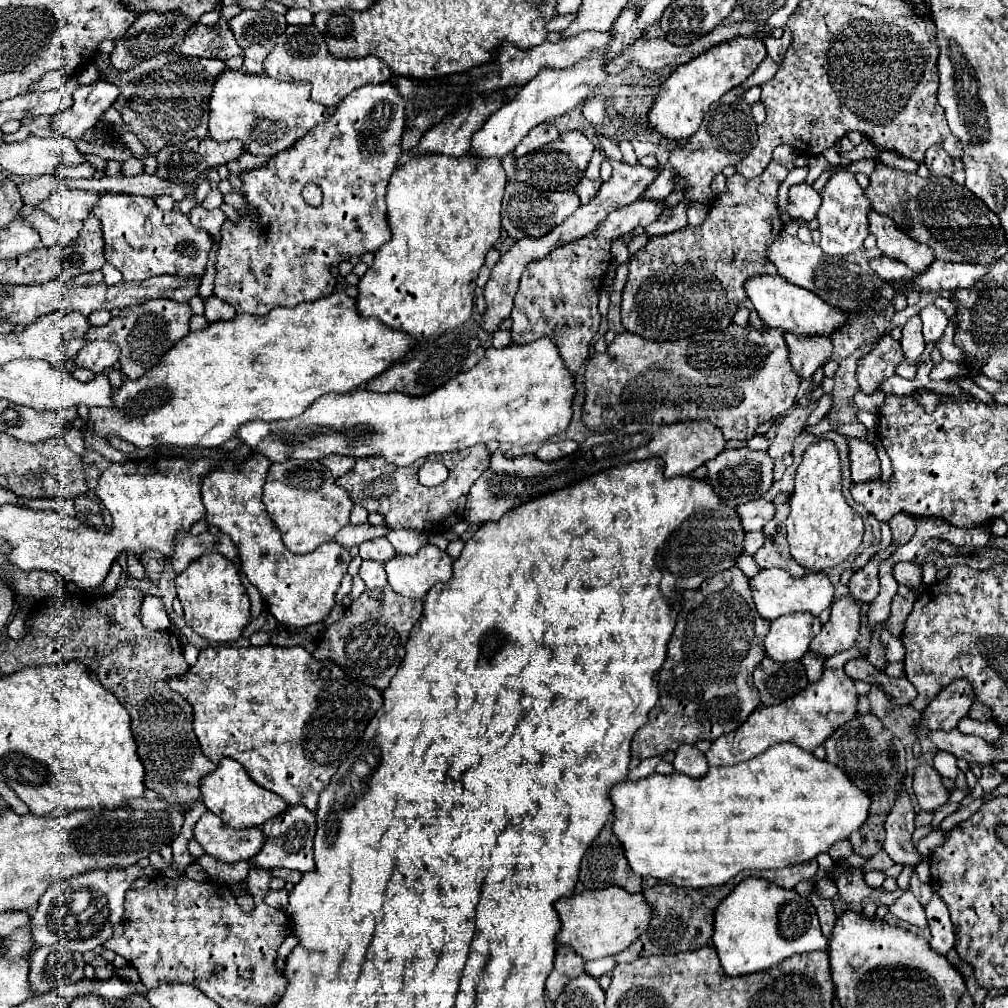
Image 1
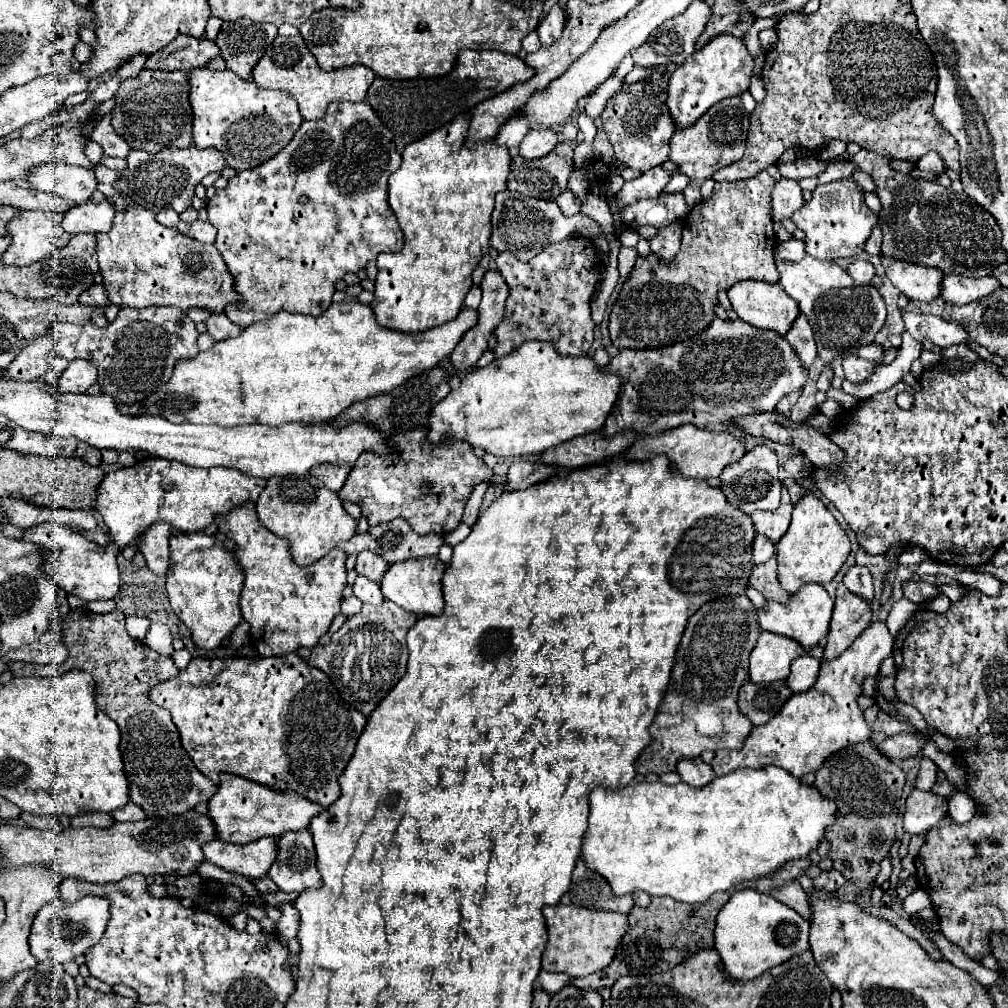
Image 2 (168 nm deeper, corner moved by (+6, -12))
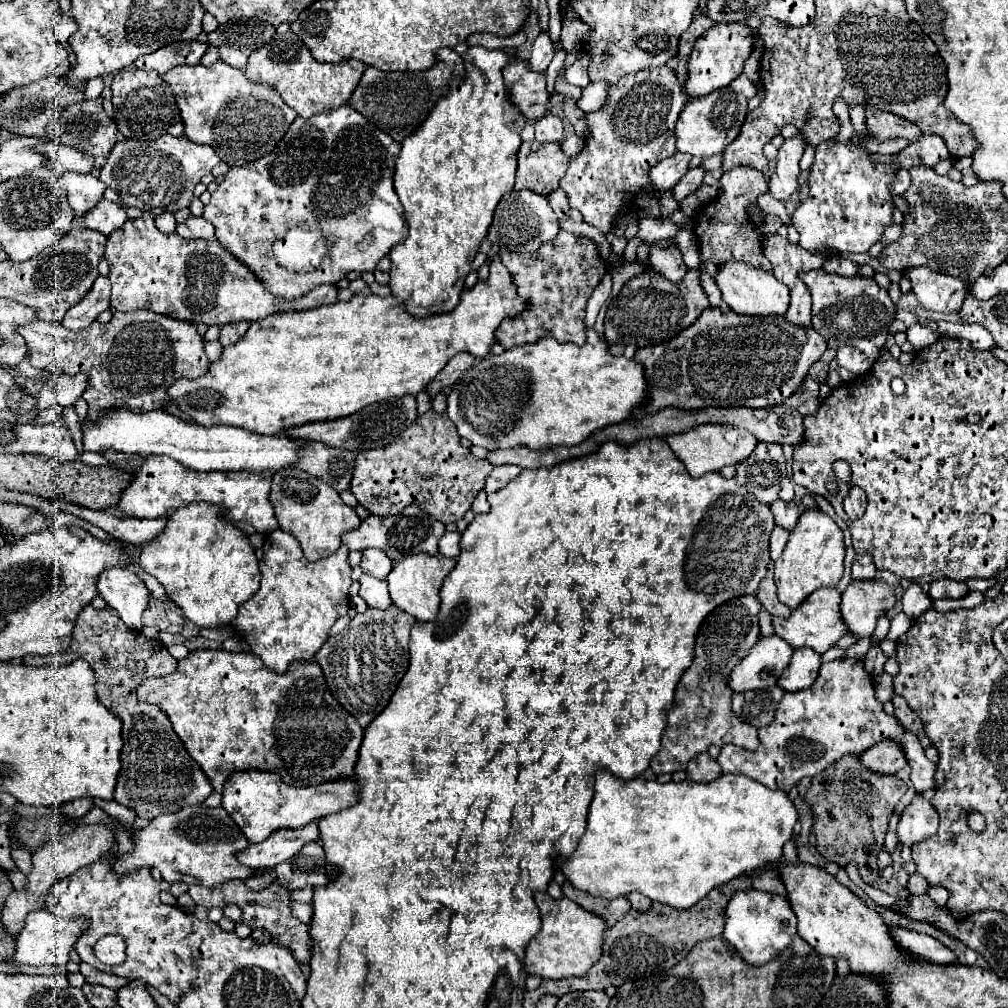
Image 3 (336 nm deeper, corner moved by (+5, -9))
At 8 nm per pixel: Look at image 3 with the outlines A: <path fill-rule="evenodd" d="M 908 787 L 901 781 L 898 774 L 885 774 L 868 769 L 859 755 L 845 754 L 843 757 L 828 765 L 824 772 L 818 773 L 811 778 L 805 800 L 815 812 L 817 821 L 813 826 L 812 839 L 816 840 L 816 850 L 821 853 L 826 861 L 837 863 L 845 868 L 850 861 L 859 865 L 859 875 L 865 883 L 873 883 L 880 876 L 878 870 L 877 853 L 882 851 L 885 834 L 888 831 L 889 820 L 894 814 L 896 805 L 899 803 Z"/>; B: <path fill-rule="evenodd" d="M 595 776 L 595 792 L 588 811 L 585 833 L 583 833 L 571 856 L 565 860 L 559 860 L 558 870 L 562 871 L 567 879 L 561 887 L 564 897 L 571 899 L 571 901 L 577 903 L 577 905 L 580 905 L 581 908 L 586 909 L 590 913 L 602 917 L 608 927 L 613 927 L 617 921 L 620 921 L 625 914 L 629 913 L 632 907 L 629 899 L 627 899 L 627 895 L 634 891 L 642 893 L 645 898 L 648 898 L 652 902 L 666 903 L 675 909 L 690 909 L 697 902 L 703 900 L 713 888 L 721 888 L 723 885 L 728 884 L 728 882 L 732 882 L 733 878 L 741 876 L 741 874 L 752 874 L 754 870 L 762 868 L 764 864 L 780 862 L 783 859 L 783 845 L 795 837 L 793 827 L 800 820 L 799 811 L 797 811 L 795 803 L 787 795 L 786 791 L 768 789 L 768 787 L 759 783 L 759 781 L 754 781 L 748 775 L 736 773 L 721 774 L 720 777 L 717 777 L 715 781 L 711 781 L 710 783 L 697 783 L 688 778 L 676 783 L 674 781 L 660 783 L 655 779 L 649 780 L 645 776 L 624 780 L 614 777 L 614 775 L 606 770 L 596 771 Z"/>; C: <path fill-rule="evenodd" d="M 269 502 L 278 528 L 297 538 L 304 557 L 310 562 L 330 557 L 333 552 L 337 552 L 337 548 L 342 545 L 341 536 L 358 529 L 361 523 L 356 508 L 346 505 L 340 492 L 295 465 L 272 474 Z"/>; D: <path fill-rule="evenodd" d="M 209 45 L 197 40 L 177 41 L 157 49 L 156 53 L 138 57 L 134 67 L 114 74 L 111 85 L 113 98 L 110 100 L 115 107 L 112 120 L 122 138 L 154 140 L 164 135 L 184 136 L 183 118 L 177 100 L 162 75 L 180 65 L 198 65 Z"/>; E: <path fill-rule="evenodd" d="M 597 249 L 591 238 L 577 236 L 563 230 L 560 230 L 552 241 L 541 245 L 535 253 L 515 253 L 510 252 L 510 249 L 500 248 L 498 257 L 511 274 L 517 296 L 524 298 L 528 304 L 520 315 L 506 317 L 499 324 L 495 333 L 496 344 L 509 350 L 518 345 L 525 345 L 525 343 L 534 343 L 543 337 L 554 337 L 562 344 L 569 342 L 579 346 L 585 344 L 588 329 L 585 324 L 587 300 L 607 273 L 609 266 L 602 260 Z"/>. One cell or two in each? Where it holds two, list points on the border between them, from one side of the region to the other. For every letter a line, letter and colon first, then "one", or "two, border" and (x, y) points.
A: one
B: two, border (567, 880), (578, 889), (587, 890), (604, 898), (612, 899), (617, 896), (626, 896)
C: one
D: two, border (134, 67), (144, 70), (153, 69), (161, 76)
E: one

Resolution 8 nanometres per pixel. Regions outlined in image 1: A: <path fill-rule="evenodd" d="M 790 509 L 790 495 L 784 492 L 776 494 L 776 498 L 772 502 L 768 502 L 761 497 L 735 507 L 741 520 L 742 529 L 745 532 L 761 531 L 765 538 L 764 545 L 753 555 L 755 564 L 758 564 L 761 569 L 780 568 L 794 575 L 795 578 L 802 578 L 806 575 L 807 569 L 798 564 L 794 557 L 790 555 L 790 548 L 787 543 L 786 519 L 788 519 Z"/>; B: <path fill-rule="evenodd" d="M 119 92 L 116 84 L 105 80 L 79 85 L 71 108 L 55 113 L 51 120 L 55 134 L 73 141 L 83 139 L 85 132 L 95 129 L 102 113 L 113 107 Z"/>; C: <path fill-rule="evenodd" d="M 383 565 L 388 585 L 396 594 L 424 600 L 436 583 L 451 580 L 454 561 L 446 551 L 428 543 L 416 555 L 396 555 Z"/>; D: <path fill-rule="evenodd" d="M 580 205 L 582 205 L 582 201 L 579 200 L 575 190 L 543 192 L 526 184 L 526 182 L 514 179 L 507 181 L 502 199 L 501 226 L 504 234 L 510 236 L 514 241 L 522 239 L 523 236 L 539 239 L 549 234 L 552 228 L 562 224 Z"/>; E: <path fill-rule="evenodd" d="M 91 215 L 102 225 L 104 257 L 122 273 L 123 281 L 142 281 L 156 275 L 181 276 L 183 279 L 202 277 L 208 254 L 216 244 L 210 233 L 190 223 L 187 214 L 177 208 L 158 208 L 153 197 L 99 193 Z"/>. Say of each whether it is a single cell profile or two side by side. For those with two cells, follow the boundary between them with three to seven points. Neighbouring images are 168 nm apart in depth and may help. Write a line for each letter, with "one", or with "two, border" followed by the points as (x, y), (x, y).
A: two, border (771, 502), (774, 512), (762, 530)
B: one
C: one
D: one
E: one

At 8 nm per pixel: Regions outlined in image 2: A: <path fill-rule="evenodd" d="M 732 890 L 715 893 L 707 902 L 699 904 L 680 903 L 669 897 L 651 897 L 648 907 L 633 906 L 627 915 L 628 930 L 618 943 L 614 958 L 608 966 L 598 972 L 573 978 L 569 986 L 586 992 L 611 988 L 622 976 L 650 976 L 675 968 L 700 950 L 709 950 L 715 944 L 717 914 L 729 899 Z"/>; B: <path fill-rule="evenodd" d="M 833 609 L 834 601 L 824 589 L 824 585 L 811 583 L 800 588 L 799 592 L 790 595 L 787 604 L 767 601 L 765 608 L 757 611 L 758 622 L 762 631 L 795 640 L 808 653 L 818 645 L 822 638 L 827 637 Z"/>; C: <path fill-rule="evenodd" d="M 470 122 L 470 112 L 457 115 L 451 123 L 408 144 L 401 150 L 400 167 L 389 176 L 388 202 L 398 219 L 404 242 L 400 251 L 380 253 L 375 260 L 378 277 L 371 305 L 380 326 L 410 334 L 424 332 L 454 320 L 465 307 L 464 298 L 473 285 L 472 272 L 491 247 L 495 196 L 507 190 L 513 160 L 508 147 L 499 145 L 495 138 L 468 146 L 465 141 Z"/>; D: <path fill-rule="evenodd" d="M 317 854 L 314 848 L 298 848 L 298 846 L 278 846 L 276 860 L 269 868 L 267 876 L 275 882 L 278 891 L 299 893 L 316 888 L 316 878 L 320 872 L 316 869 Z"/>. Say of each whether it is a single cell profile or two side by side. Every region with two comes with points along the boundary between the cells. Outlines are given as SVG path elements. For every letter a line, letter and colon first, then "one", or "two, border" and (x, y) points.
A: one
B: one
C: one
D: one

